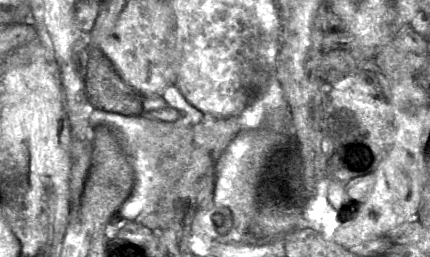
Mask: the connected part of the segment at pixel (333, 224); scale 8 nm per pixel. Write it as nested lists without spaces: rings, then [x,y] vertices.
[[[326,177],[318,185],[316,194],[311,197],[303,213],[302,221],[296,229],[312,228],[324,239],[332,240],[335,231],[343,224],[337,211],[328,200]]]

